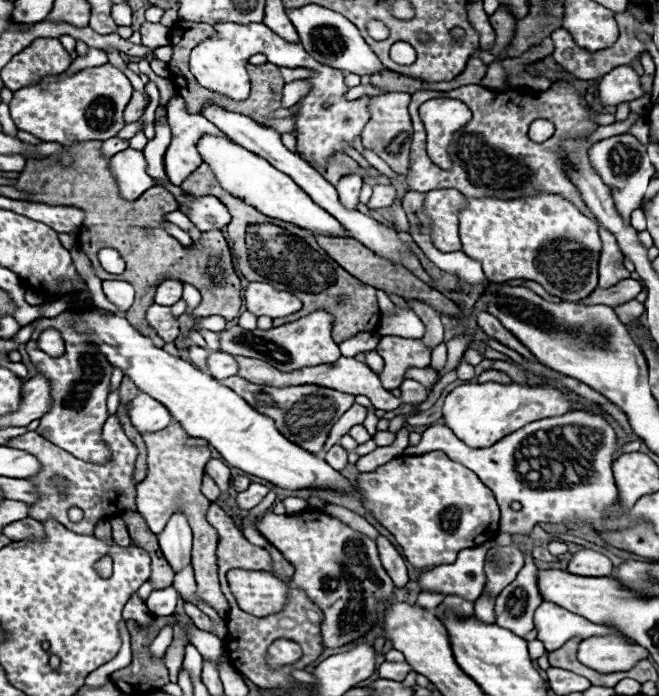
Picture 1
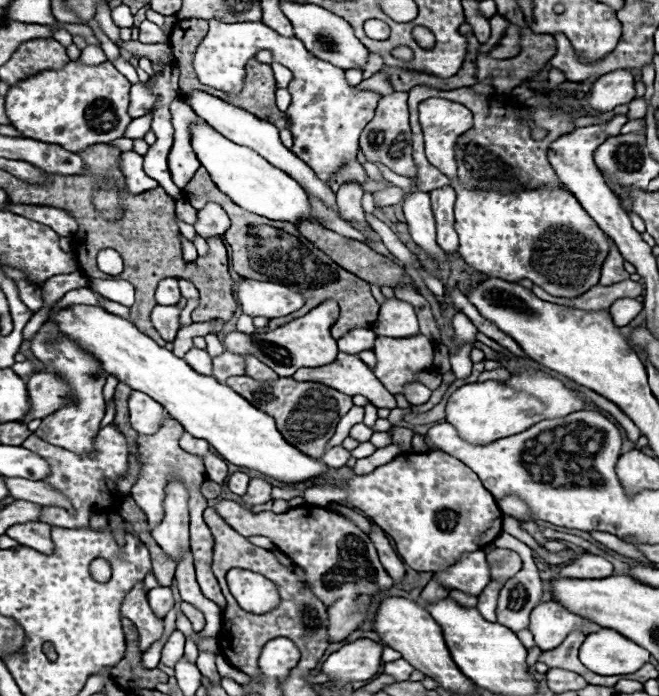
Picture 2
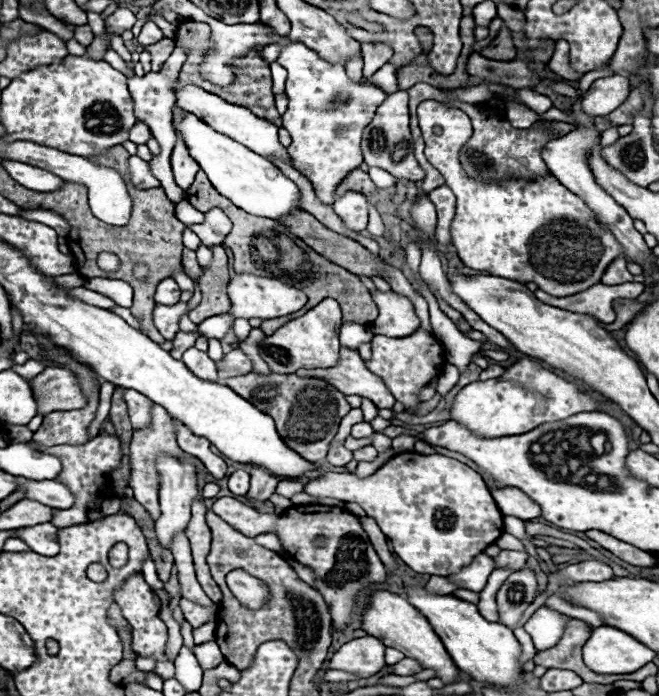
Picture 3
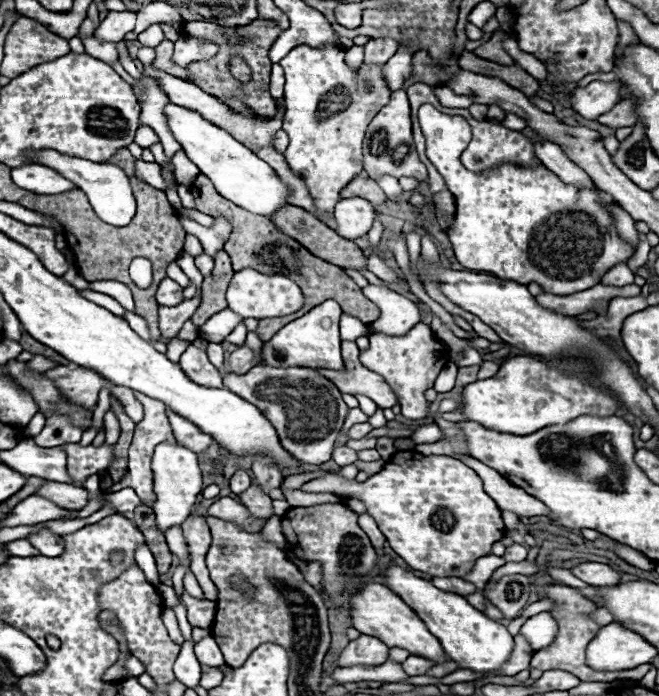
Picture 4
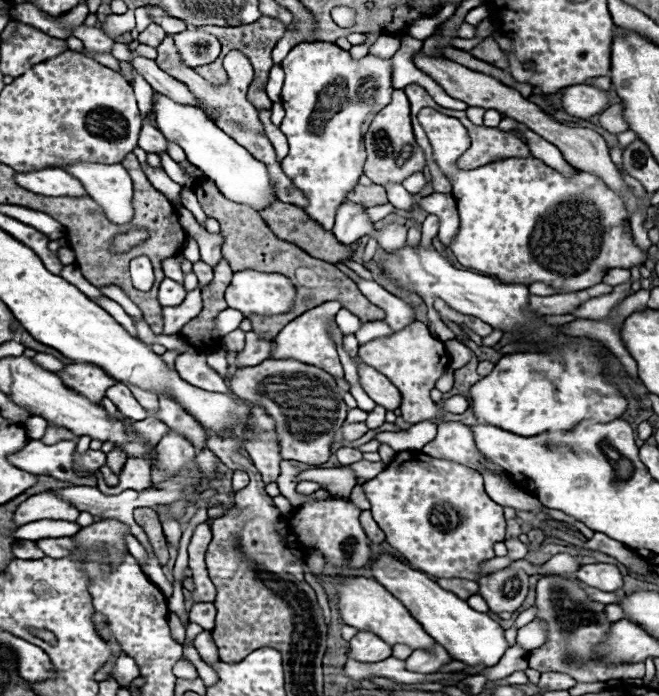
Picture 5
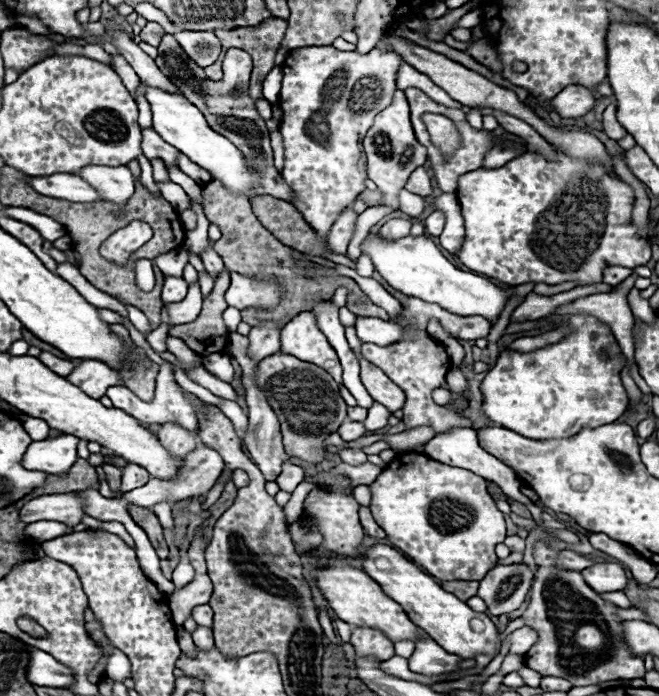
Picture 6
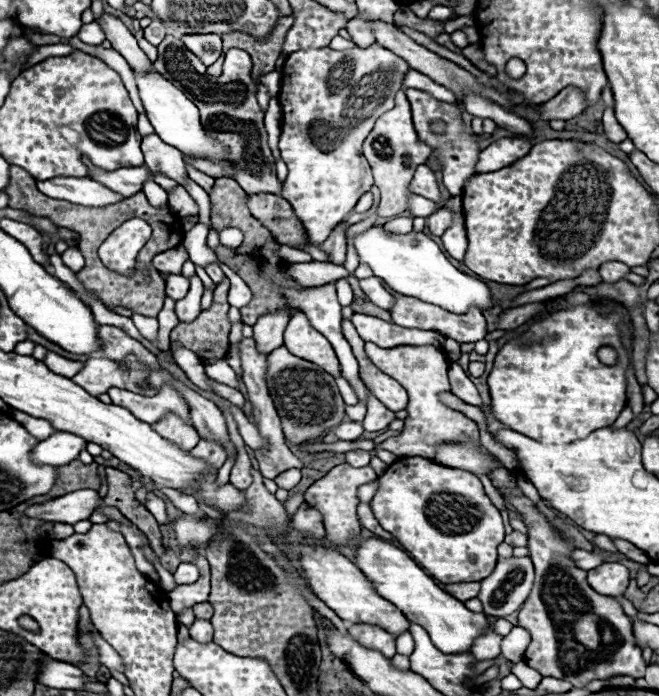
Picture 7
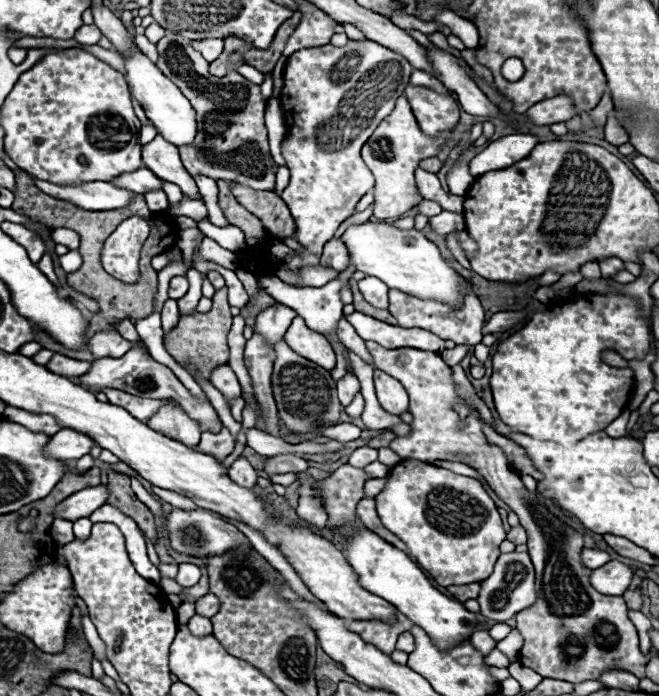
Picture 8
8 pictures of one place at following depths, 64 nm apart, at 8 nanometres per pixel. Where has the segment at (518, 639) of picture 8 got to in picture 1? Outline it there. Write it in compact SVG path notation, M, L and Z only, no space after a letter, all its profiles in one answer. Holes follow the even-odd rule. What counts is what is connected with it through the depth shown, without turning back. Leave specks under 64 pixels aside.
M542 602L536 612L534 612L534 628L536 628L536 638L544 644L544 648L558 650L568 638L580 636L580 638L590 638L592 634L620 634L614 628L594 624L578 614L568 614L568 610L552 604L552 602Z

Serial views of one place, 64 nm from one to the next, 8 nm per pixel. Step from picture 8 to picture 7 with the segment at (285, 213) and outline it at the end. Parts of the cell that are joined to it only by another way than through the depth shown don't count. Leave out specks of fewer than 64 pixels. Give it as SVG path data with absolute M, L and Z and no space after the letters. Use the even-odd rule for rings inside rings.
M246 194L246 206L250 212L272 232L280 244L292 248L308 244L302 224L296 218L292 206L276 194Z

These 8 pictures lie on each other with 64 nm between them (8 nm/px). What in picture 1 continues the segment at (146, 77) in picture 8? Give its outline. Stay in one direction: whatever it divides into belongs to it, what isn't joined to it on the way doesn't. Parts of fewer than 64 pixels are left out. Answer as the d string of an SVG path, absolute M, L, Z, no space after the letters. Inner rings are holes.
M204 134L200 138L198 150L202 154L202 160L216 174L220 186L226 192L230 192L232 196L236 196L238 200L242 200L244 204L256 208L258 212L262 212L270 218L284 220L284 222L296 224L306 230L324 232L324 234L340 234L342 226L336 218L332 218L324 208L314 204L312 198L308 198L308 194L304 190L300 190L300 186L296 186L296 182L288 174L282 174L280 170L276 170L272 164L268 164L258 154L234 144L228 138L210 136L210 134Z

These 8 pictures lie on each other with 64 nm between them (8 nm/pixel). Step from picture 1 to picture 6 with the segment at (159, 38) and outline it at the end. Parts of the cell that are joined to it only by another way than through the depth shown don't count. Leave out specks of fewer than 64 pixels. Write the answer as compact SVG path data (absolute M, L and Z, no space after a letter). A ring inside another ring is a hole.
M148 22L148 24L142 28L140 38L142 38L142 42L148 42L148 44L152 44L152 46L158 46L164 34L166 34L166 32L164 32L164 28L162 28L160 24Z

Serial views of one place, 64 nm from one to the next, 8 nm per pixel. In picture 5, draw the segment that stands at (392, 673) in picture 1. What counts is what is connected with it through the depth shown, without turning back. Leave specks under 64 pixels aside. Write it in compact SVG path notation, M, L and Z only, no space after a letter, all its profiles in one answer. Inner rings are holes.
M436 643L432 650L414 650L412 656L406 659L406 668L412 670L412 672L430 674L452 661L453 658L450 657L447 651Z

